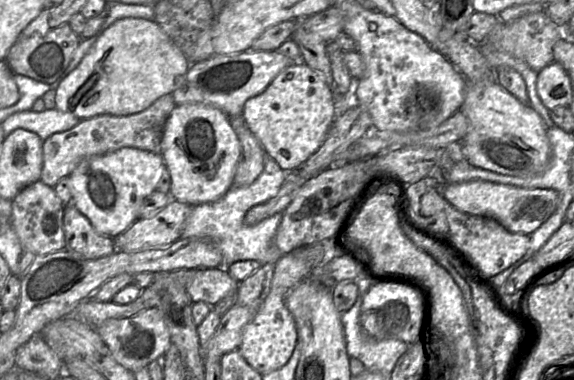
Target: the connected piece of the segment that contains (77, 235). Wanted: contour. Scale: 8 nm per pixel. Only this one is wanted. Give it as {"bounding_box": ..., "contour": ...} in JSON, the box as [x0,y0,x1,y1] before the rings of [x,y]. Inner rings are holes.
{"bounding_box":[63,201,117,259],"contour":[[[71,201],[64,210],[63,229],[66,249],[85,259],[98,259],[117,251],[114,239],[98,233]]]}

